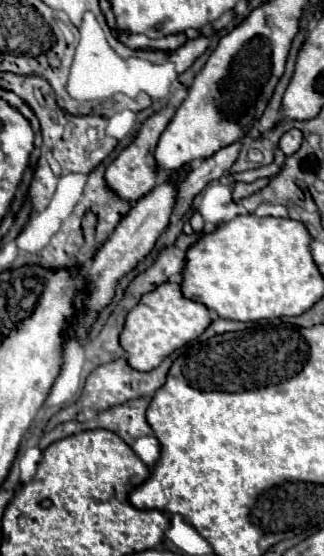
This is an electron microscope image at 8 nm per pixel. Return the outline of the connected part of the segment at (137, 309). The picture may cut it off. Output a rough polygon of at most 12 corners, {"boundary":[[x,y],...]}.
{"boundary":[[177,283],[145,293],[119,341],[151,371],[211,323]]}

